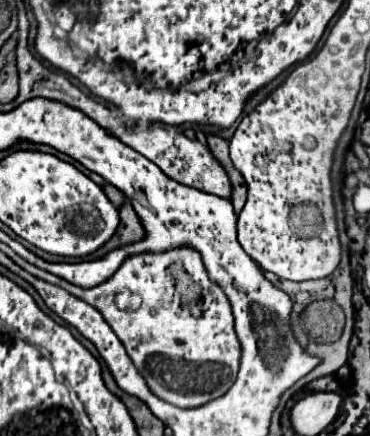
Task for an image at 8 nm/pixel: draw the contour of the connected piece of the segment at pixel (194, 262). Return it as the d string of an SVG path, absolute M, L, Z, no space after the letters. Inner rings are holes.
M175 248L159 254L129 256L107 282L95 288L69 284L67 280L55 278L23 258L17 264L29 274L57 284L95 306L123 342L131 362L157 398L179 408L195 408L225 394L235 382L239 370L239 340L233 330L231 306L223 290L209 280L201 256L195 250ZM173 266L181 266L185 274L189 274L189 296L181 296L177 290L173 282ZM115 296L119 308L127 310L117 308ZM195 304L199 304L199 316L193 314L197 312Z

